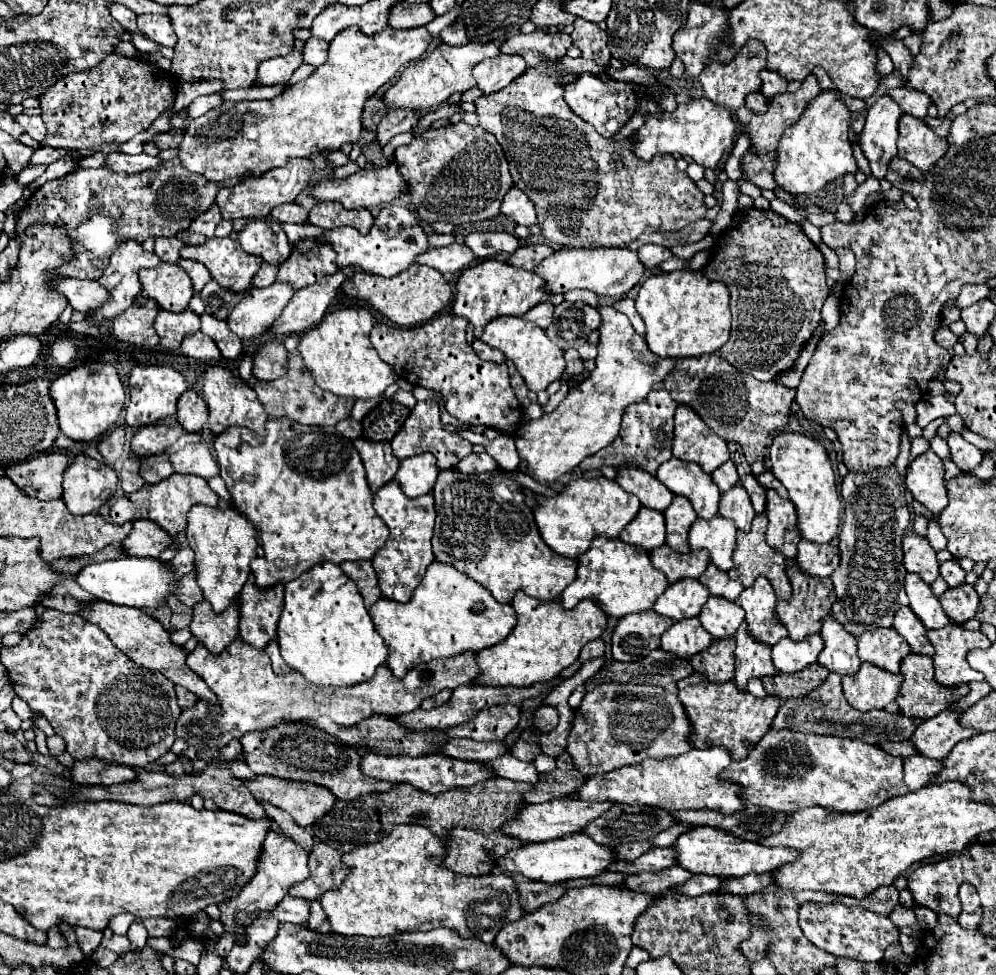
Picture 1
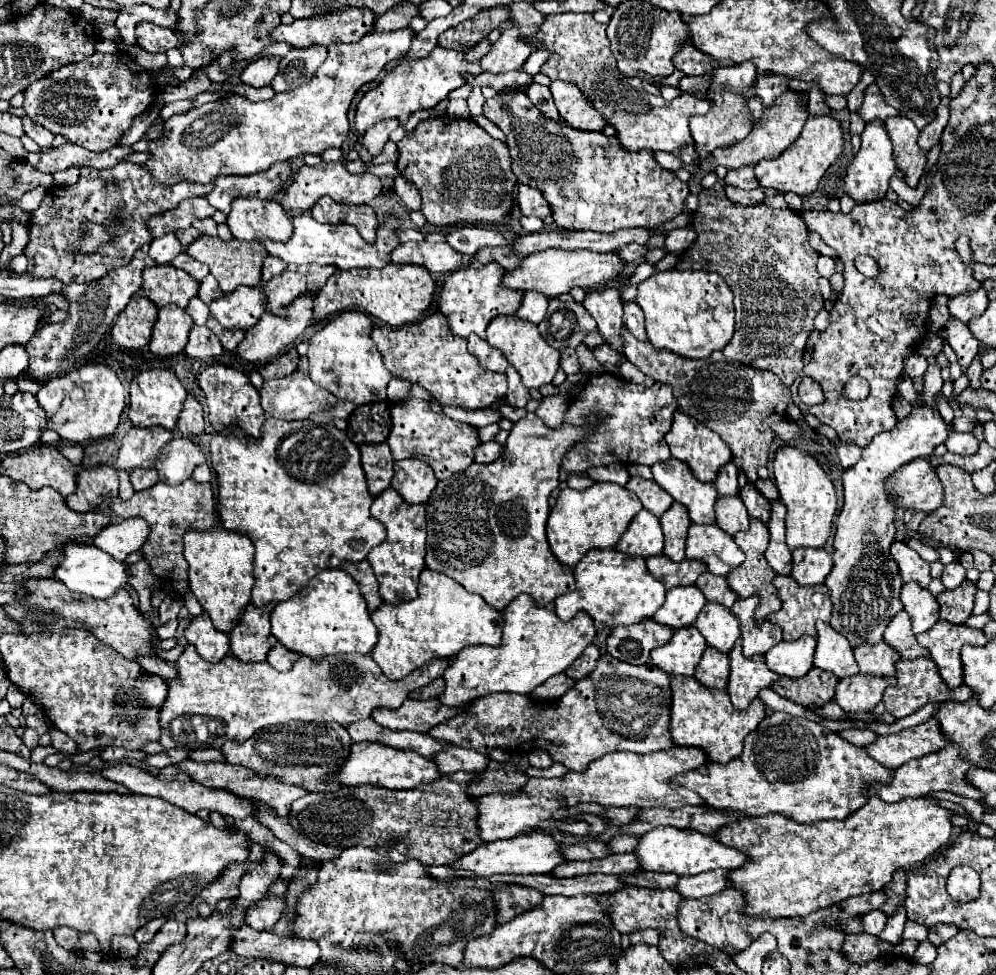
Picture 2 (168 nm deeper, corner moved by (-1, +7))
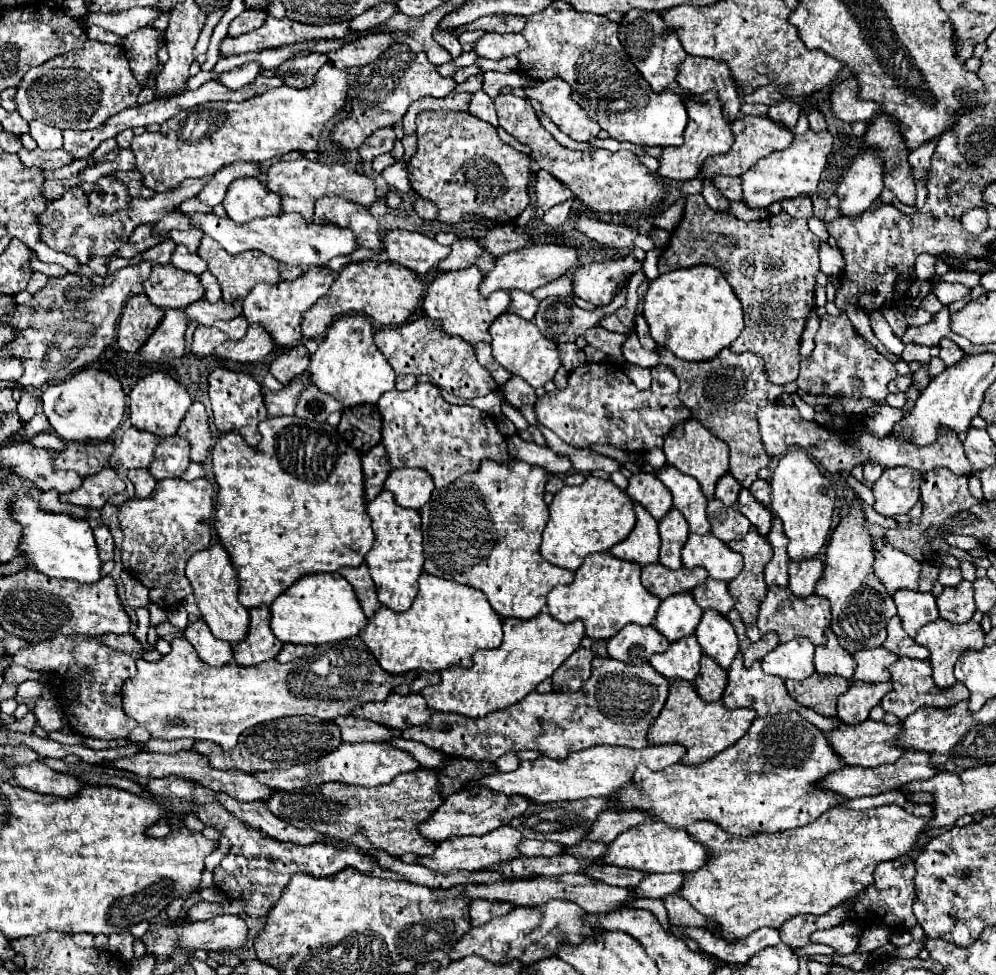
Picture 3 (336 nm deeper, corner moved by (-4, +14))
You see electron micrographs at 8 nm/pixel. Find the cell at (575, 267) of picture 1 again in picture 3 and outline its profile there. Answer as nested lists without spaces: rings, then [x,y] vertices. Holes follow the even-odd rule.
[[[528,244],[524,248],[518,248],[514,252],[502,254],[494,262],[494,270],[484,274],[484,280],[480,284],[480,296],[490,296],[496,290],[526,290],[534,292],[536,288],[560,278],[568,270],[572,270],[578,262],[578,252],[568,246],[558,244]]]

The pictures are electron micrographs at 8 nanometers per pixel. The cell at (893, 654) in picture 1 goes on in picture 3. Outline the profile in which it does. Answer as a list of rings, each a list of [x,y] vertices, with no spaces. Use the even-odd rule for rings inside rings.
[[[870,648],[870,650],[860,650],[854,656],[856,662],[856,672],[852,680],[868,682],[868,684],[878,684],[878,682],[888,682],[890,680],[890,664],[898,660],[896,654],[888,652],[886,648]]]

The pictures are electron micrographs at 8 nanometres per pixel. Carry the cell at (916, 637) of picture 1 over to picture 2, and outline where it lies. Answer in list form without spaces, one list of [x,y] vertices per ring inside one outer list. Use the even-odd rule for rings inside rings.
[[[899,611],[891,623],[885,629],[885,641],[893,645],[901,653],[903,659],[917,659],[917,657],[929,657],[929,651],[921,647],[915,639],[915,633],[909,625],[909,617],[905,611]]]

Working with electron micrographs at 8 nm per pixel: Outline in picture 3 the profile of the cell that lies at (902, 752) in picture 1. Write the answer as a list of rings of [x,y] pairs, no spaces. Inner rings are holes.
[[[740,652],[736,654],[736,658],[734,658],[730,670],[728,670],[728,684],[726,684],[726,690],[724,690],[724,696],[722,696],[722,704],[724,704],[728,710],[752,708],[752,710],[756,710],[756,714],[758,714],[760,718],[764,718],[764,716],[774,716],[774,714],[798,712],[804,720],[812,722],[812,724],[814,724],[816,728],[820,728],[822,732],[824,732],[824,730],[830,732],[830,730],[834,730],[834,728],[840,724],[838,718],[824,718],[824,716],[816,714],[814,710],[808,710],[808,708],[800,706],[798,702],[792,702],[792,698],[790,698],[788,692],[786,692],[784,680],[780,680],[780,678],[776,678],[776,676],[768,676],[768,674],[762,670],[760,662],[754,662],[752,668],[744,668],[744,664],[742,664],[742,654],[740,654]]]

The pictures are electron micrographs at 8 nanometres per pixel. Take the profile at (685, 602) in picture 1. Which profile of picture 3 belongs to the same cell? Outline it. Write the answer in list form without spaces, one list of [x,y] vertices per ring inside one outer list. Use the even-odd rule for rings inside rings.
[[[690,592],[674,594],[660,602],[654,628],[668,638],[668,642],[676,642],[696,632],[696,626],[702,618],[700,606],[696,606]]]

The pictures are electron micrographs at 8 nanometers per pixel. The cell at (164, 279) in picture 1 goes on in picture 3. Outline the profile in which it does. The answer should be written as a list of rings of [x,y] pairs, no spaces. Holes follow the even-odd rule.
[[[156,264],[144,282],[144,292],[158,308],[186,308],[204,298],[198,276],[182,272],[172,264]]]

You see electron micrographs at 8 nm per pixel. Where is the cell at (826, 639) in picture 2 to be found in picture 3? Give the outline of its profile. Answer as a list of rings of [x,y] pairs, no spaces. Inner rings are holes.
[[[832,632],[826,634],[826,644],[816,648],[814,666],[816,666],[816,672],[822,676],[842,676],[846,680],[850,680],[856,670],[856,662],[840,646],[838,638]]]

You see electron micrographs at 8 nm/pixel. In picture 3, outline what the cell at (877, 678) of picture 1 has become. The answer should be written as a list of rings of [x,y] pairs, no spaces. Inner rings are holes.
[[[850,680],[850,688],[846,694],[838,698],[838,718],[844,724],[858,726],[868,720],[870,710],[880,704],[886,692],[892,690],[892,682],[886,684],[866,684]]]

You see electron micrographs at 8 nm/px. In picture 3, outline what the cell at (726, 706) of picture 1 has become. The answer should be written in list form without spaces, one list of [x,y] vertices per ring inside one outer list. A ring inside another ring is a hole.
[[[672,680],[668,700],[648,730],[648,744],[682,744],[686,748],[682,764],[702,764],[724,748],[736,744],[746,734],[754,718],[756,712],[750,708],[728,710],[722,706],[722,702],[700,702],[700,696],[690,682]]]

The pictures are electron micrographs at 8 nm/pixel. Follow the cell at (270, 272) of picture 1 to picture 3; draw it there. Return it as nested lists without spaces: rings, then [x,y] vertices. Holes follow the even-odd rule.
[[[280,264],[280,278],[282,280],[296,280],[304,272],[306,272],[306,268],[302,268],[302,266],[286,266],[286,264]]]

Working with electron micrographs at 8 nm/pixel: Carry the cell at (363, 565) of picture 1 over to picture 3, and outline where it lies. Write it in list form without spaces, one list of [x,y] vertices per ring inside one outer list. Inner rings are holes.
[[[362,564],[358,568],[340,568],[338,572],[352,584],[352,588],[354,588],[358,600],[360,600],[360,606],[362,606],[364,614],[370,618],[380,608],[380,602],[376,598],[376,588],[374,588],[374,582],[370,578],[368,566]]]

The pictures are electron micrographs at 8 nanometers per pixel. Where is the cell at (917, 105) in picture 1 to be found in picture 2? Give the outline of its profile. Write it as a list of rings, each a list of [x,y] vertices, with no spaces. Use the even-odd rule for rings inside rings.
[[[875,83],[869,85],[869,87],[865,89],[865,99],[863,99],[863,105],[861,105],[861,109],[857,111],[857,115],[859,115],[865,123],[869,123],[869,121],[873,121],[873,119],[887,119],[887,117],[893,115],[893,113],[895,113],[895,109],[889,107],[889,105],[883,101],[881,91],[877,89],[877,85],[875,85]]]

